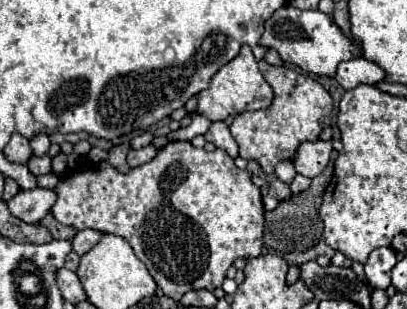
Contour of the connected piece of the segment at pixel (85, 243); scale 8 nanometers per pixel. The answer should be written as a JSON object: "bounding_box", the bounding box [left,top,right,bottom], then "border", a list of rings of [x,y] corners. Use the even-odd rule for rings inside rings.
{"bounding_box":[71,230,103,256],"border":[[[81,230],[81,232],[77,232],[75,238],[71,240],[73,252],[79,254],[79,256],[87,254],[101,240],[101,236],[103,236],[103,232],[97,232],[97,230]]]}

